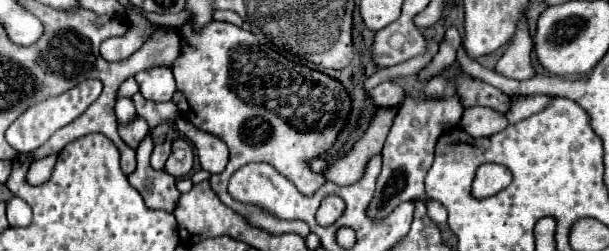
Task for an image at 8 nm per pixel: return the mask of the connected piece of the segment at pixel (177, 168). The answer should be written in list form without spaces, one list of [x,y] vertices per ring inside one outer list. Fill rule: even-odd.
[[[176,140],[174,148],[182,148],[182,150],[186,152],[186,156],[184,156],[182,160],[176,160],[174,154],[170,154],[170,158],[166,160],[164,170],[166,170],[170,176],[174,176],[174,178],[182,178],[182,176],[186,176],[186,174],[190,172],[190,168],[192,168],[192,158],[194,158],[194,156],[192,156],[192,148],[190,148],[190,144],[186,144],[184,140]]]

